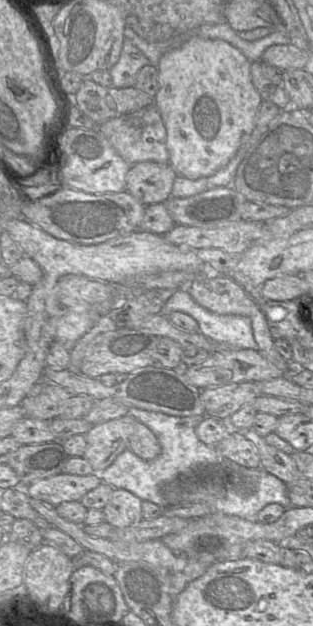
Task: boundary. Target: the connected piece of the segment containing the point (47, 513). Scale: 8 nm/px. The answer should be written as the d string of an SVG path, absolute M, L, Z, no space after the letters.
M30 497L29 503L34 510L48 521L51 527L55 527L69 535L80 544L84 550L102 554L115 564L122 564L125 562L144 562L149 565L165 587L165 591L172 597L172 607L174 599L185 589L185 587L192 581L201 577L212 565L210 563L199 562L182 552L173 552L160 539L145 542L113 542L105 538L92 537L84 531L84 525L73 523L58 515L56 507L52 504Z

